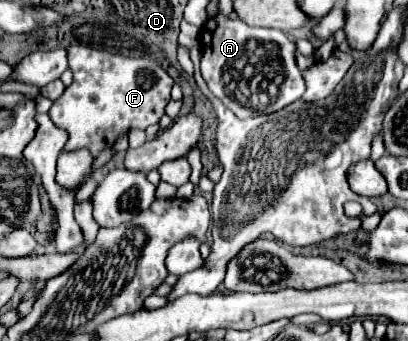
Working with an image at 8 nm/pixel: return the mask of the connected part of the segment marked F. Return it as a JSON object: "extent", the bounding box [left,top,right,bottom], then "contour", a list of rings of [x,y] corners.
{"extent":[49,45,173,155],"contour":[[[73,45],[67,51],[73,83],[53,101],[49,111],[51,121],[69,133],[65,151],[87,147],[93,155],[99,155],[103,149],[113,147],[119,133],[135,127],[147,129],[165,113],[163,109],[171,99],[173,79],[153,59],[125,57],[85,45]]]}

